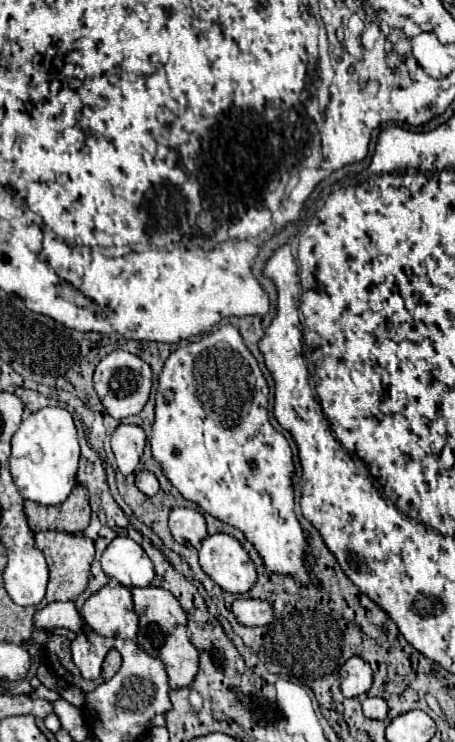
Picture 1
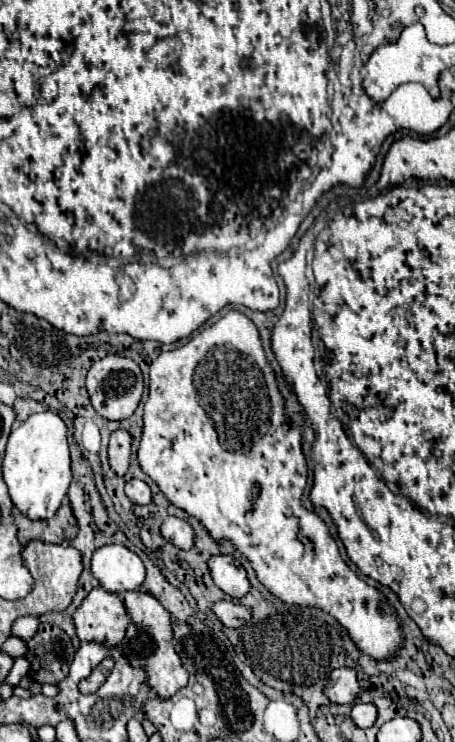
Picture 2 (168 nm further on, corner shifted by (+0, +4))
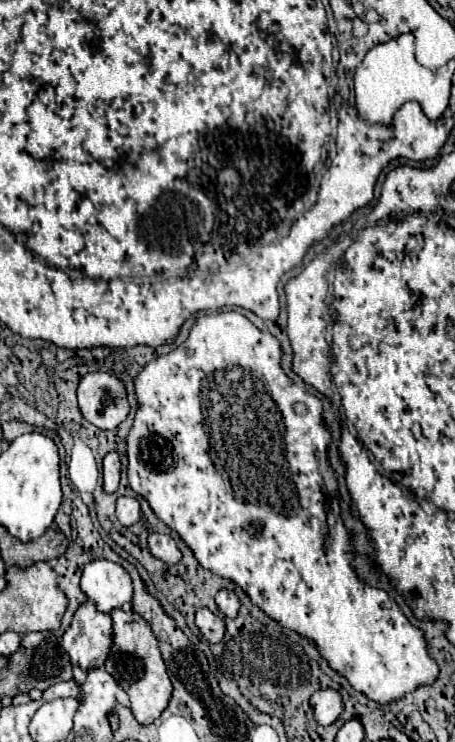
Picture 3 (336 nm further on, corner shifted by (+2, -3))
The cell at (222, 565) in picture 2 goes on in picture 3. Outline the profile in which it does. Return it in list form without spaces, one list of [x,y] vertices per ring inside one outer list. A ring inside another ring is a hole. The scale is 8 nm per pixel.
[[[221,590],[217,594],[215,602],[217,602],[217,608],[219,608],[219,612],[223,616],[227,616],[227,618],[235,618],[237,616],[237,612],[239,612],[239,598],[233,592]]]

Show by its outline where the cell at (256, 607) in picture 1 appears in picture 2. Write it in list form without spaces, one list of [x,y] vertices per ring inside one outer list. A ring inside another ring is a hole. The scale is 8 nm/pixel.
[[[217,601],[213,605],[213,611],[223,621],[225,627],[233,627],[233,629],[243,627],[251,619],[251,609],[247,609],[237,601]]]

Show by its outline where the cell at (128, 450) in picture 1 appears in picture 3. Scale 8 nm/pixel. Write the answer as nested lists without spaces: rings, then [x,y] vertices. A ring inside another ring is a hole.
[[[109,452],[103,458],[103,490],[107,494],[117,492],[119,488],[119,472],[121,472],[121,462],[117,452]]]

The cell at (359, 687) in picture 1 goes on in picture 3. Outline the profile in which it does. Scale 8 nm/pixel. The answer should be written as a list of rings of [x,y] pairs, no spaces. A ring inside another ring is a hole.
[[[319,690],[311,696],[311,708],[317,724],[329,726],[337,720],[337,716],[343,712],[343,702],[339,692],[335,690]]]

